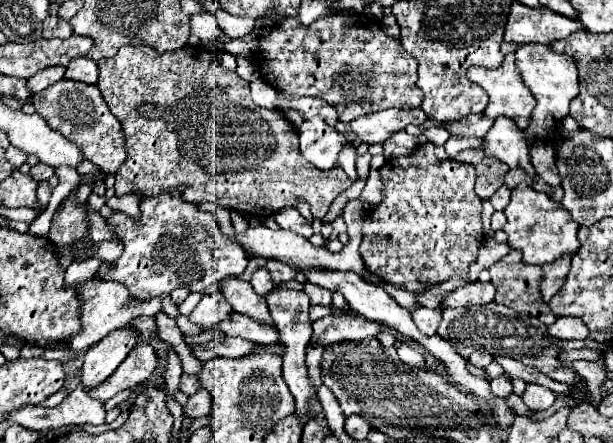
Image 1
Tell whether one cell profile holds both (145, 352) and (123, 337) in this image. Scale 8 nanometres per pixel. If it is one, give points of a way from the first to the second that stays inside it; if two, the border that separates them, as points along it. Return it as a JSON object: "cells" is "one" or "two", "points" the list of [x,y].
{"cells":"two","points":[[109,376],[116,371],[116,368],[120,367],[120,364],[124,363],[132,348],[135,348],[140,342]]}

